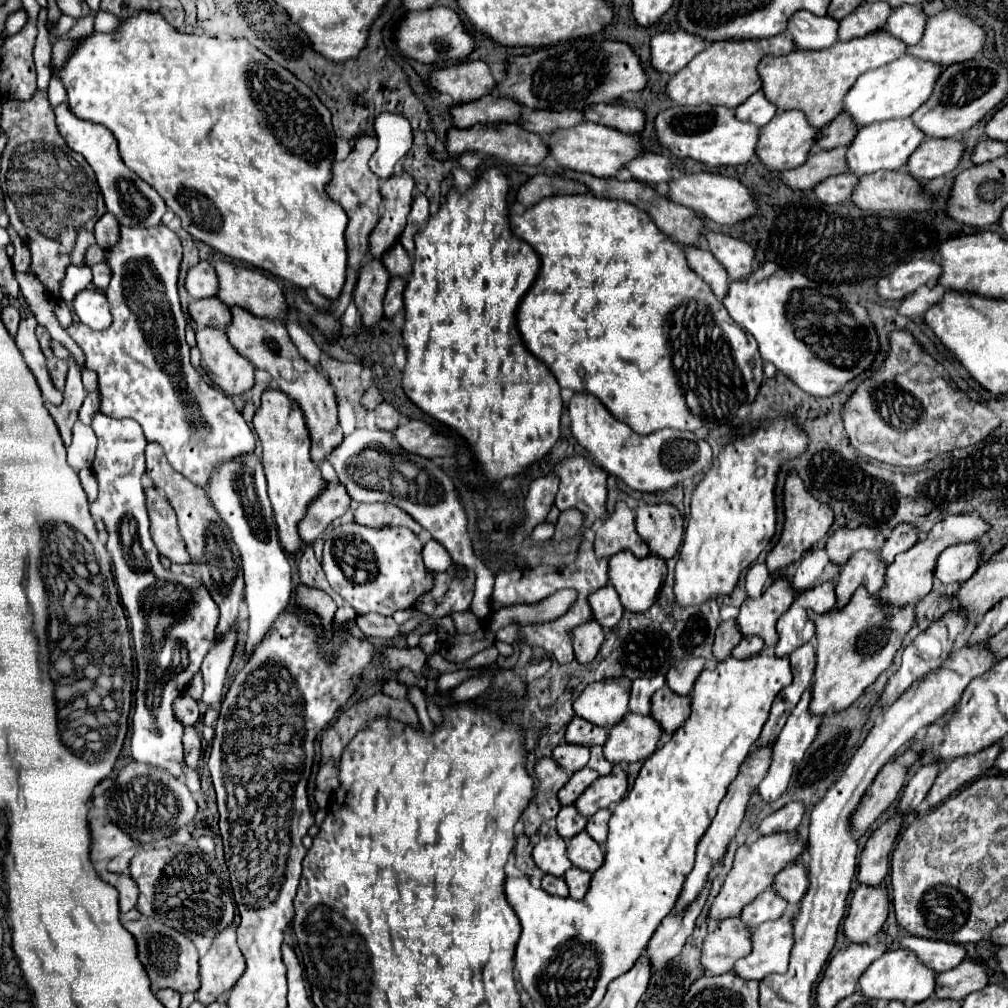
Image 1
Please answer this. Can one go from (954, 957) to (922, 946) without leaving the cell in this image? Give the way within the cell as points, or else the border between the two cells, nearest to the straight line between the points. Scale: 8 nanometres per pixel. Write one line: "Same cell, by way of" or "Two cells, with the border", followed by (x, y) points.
Same cell, by way of (945, 953)

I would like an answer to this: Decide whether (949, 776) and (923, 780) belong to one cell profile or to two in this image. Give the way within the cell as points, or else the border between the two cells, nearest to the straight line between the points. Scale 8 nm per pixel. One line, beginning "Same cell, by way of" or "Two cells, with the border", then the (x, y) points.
Two cells, with the border (926, 799), (927, 794), (931, 791), (931, 788), (934, 786), (935, 780), (938, 778), (939, 772), (942, 770), (943, 764)

